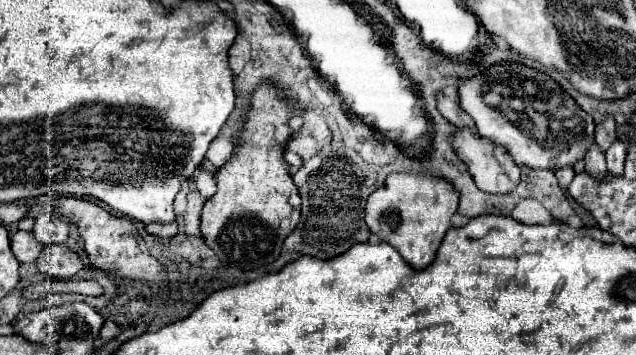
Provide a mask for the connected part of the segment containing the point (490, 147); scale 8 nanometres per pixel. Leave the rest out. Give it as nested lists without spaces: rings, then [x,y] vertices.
[[[458,130],[454,134],[454,140],[452,140],[458,156],[466,162],[476,186],[488,194],[510,194],[516,186],[518,186],[518,180],[520,180],[520,168],[510,160],[510,156],[504,152],[502,146],[478,136],[478,134],[472,134],[470,130]]]

